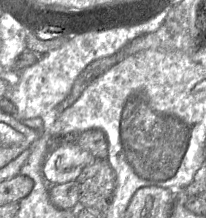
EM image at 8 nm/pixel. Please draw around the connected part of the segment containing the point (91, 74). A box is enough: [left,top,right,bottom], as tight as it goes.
[58,46,125,115]

